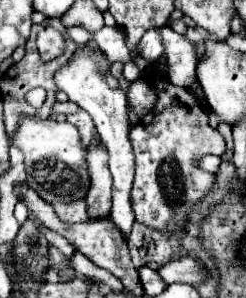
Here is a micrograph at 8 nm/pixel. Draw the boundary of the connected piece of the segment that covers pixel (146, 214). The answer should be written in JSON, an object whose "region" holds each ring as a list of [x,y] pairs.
{"region":[[[154,69],[146,75],[146,81],[156,89],[158,101],[154,109],[142,117],[140,129],[132,129],[130,137],[136,155],[136,179],[132,191],[134,213],[136,221],[142,225],[164,235],[178,235],[192,209],[210,193],[216,179],[216,175],[196,167],[196,159],[208,153],[224,153],[226,141],[218,129],[208,125],[204,107],[186,89],[174,87]]]}

